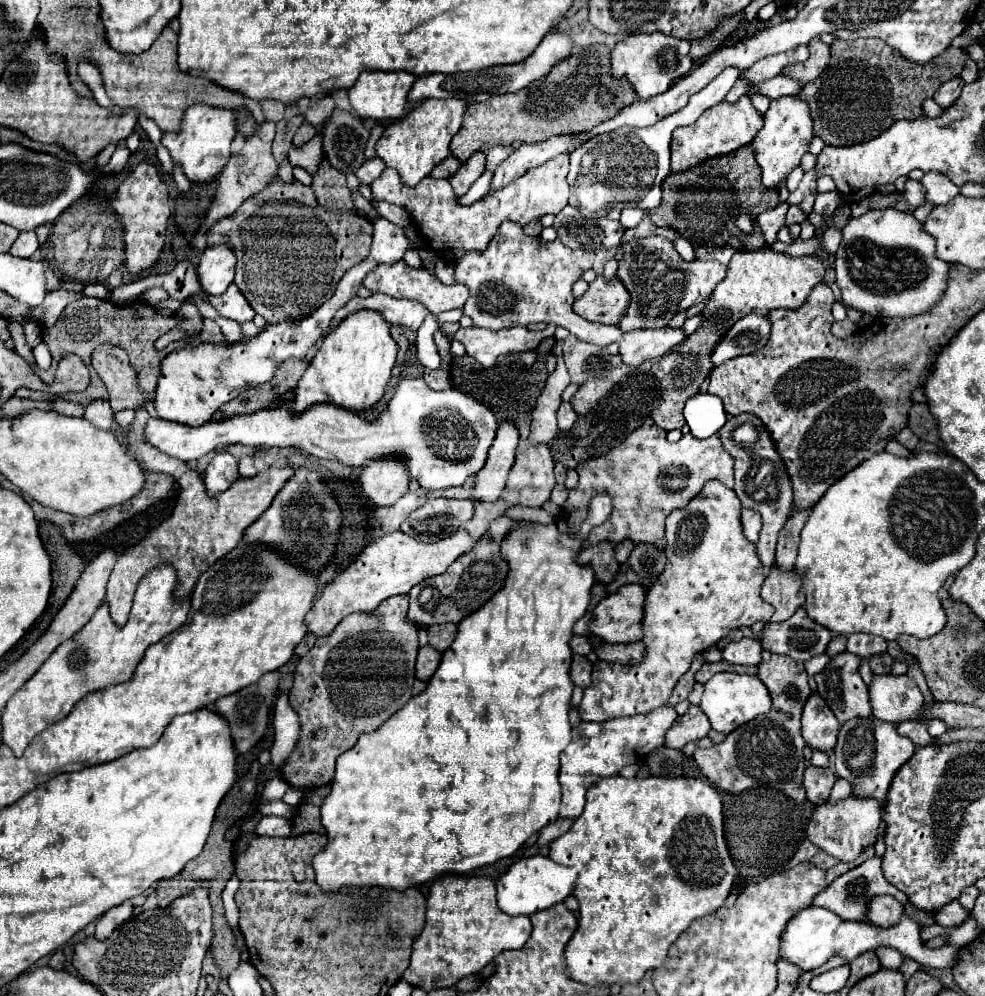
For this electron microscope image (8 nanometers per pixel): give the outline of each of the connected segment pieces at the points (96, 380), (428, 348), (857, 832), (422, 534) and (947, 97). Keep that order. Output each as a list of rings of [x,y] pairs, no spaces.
[[[91,377],[89,386],[80,393],[83,397],[82,405],[84,406],[96,399],[108,399],[108,392],[106,388],[104,388],[104,384],[99,377]]]
[[[429,314],[425,318],[425,322],[421,324],[421,328],[417,330],[417,358],[425,368],[439,368],[441,366],[441,358],[437,352],[437,346],[433,342],[433,332],[437,330],[437,316]]]
[[[851,796],[835,806],[831,804],[817,806],[807,826],[807,838],[827,854],[835,856],[837,860],[853,862],[867,846],[875,844],[879,824],[881,824],[881,808],[877,800],[857,800]]]
[[[433,498],[427,500],[421,508],[413,510],[405,522],[401,524],[401,532],[409,534],[419,542],[437,542],[451,536],[461,524],[473,518],[473,502],[471,500],[457,500],[457,498]]]
[[[953,78],[953,80],[947,80],[947,82],[943,82],[941,86],[939,86],[939,90],[935,92],[935,102],[939,104],[939,106],[943,106],[943,108],[949,108],[955,100],[957,100],[957,96],[961,94],[961,90],[963,90],[963,86],[965,86],[965,82],[961,80],[961,78]]]

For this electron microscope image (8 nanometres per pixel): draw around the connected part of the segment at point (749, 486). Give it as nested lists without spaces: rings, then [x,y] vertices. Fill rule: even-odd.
[[[741,414],[735,418],[729,418],[727,424],[719,430],[719,436],[727,448],[727,452],[735,458],[735,486],[733,490],[737,492],[741,504],[745,508],[753,508],[763,516],[763,530],[759,534],[757,540],[757,552],[761,558],[761,564],[765,566],[765,574],[769,572],[769,568],[775,562],[775,544],[777,544],[777,534],[783,528],[783,524],[787,522],[787,518],[793,514],[793,486],[791,486],[791,478],[787,476],[787,466],[783,462],[783,458],[777,452],[777,446],[769,434],[769,430],[765,428],[765,424],[755,416],[755,414]],[[743,422],[751,422],[755,426],[755,430],[759,432],[759,440],[745,448],[735,444],[733,440],[733,430],[743,424]]]

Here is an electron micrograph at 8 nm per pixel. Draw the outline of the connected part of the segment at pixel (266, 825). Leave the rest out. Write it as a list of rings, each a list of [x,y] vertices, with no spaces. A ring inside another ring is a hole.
[[[263,816],[255,830],[259,836],[291,836],[293,822],[281,816]]]

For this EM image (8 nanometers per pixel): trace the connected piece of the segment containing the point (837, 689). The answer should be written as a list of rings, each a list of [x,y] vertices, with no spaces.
[[[843,652],[837,654],[829,660],[829,664],[825,666],[823,672],[815,674],[815,682],[819,686],[819,696],[827,702],[827,706],[833,710],[835,718],[843,724],[847,720],[853,718],[867,718],[871,714],[871,706],[869,706],[869,690],[867,684],[863,682],[861,674],[859,674],[859,658],[851,652]]]

